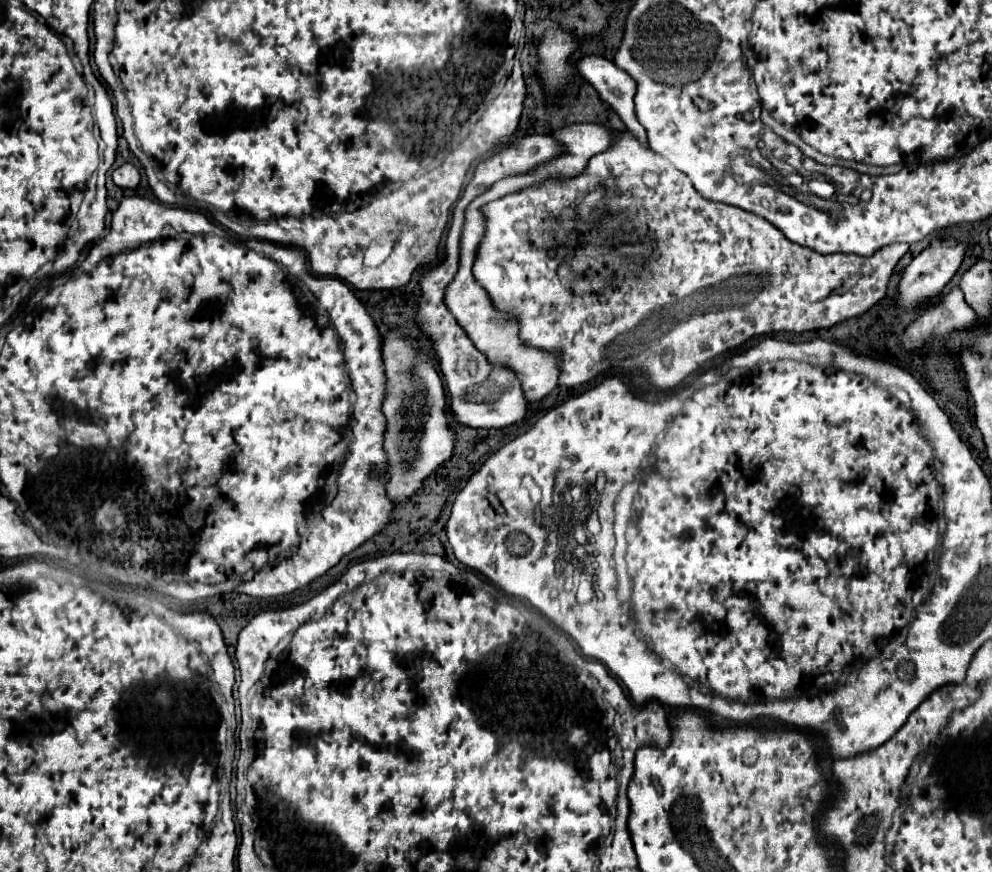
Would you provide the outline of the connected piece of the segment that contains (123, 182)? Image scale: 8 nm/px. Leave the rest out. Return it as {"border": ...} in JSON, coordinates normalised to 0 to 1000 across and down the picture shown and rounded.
{"border":[[[127,187],[123,192],[119,192],[115,198],[113,198],[113,205],[119,214],[123,217],[137,217],[137,212],[141,210],[141,198],[135,189]]]}

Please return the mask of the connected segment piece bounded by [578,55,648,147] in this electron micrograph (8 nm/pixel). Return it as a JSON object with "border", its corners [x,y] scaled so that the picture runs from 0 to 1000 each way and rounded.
{"border":[[[593,63],[583,70],[585,86],[599,97],[605,107],[607,116],[611,116],[635,148],[635,153],[653,169],[651,148],[645,143],[639,130],[639,109],[641,109],[641,93],[629,84],[619,70],[613,70],[603,63]]]}

